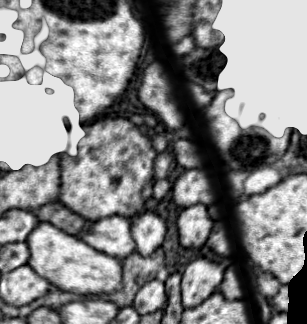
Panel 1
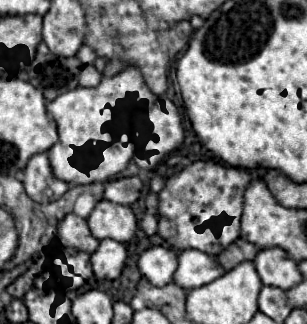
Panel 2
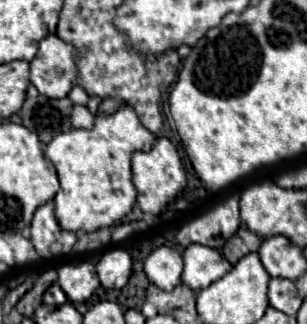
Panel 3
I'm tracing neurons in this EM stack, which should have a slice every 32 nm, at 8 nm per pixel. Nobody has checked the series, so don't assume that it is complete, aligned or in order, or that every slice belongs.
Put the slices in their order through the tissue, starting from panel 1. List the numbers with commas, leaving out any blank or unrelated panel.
1, 2, 3

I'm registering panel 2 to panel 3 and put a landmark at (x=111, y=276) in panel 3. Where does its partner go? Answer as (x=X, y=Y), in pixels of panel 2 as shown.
(x=105, y=267)

